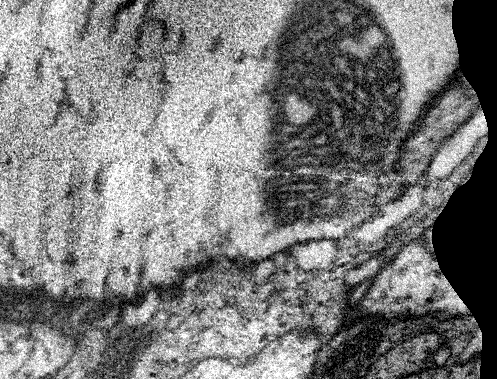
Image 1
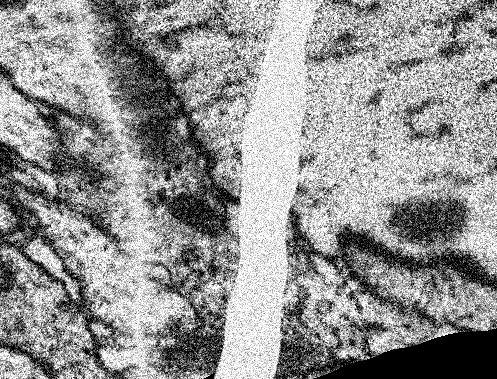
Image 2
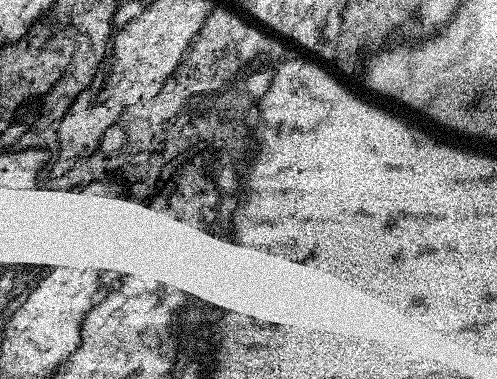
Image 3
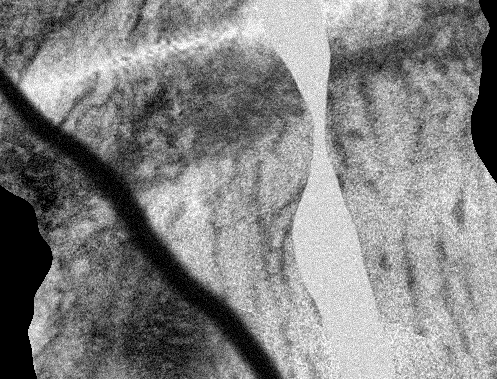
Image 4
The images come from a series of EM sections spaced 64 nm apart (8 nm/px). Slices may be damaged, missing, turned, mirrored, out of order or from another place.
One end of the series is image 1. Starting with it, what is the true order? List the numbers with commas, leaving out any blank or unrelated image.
1, 4, 2, 3

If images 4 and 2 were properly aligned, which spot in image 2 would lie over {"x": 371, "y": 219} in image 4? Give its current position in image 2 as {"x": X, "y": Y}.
{"x": 259, "y": 8}

